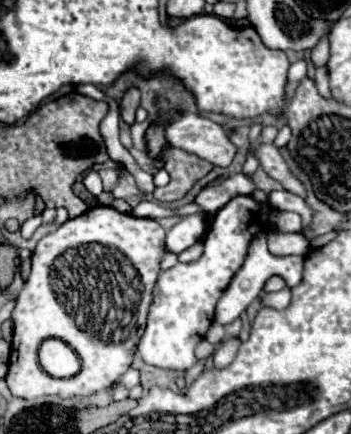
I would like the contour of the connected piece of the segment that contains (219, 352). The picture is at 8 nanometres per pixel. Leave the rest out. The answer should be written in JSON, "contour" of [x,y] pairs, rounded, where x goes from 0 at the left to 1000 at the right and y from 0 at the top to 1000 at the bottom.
{"contour":[[[658,779],[658,783],[647,783],[647,788],[630,788],[624,802],[618,802],[613,816],[607,816],[607,843],[613,843],[613,848],[647,848],[647,843],[670,829],[681,793],[687,793],[687,788],[681,788],[675,779]]]}

